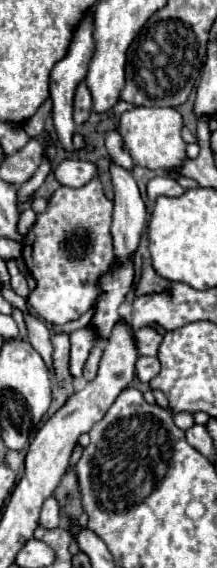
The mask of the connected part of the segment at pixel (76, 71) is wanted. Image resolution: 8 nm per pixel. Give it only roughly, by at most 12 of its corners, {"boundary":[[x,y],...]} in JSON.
{"boundary":[[85,16],[69,52],[53,66],[51,100],[57,138],[73,152],[73,96],[93,56]]}

